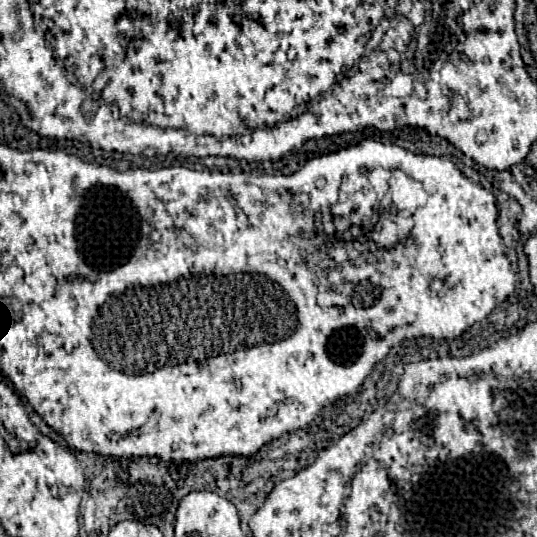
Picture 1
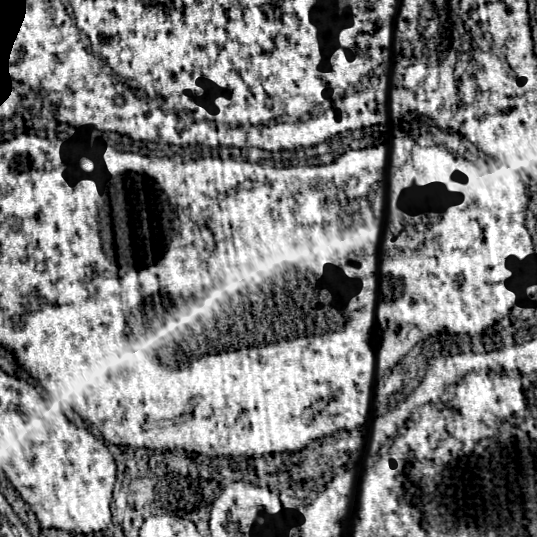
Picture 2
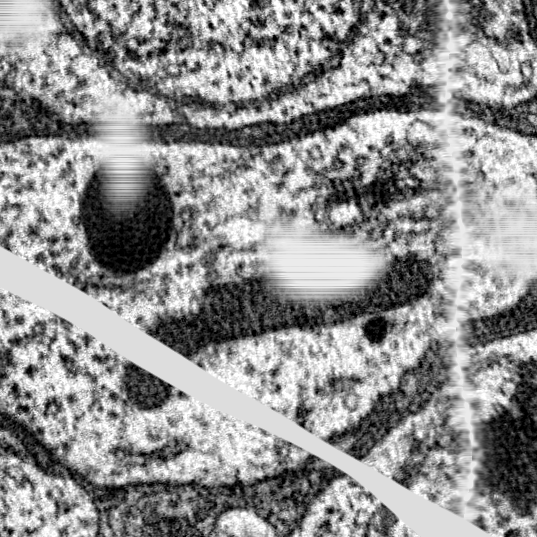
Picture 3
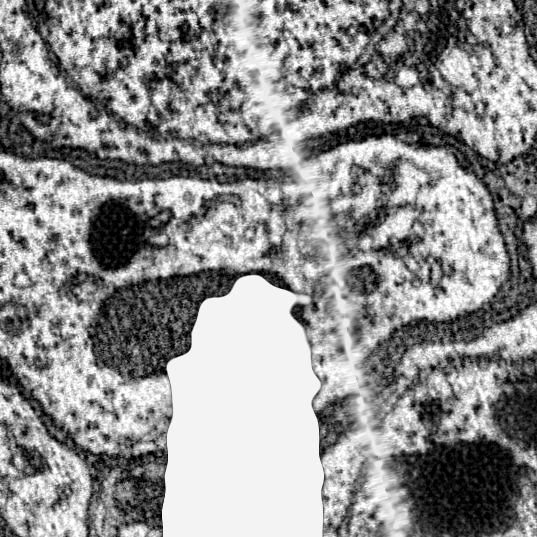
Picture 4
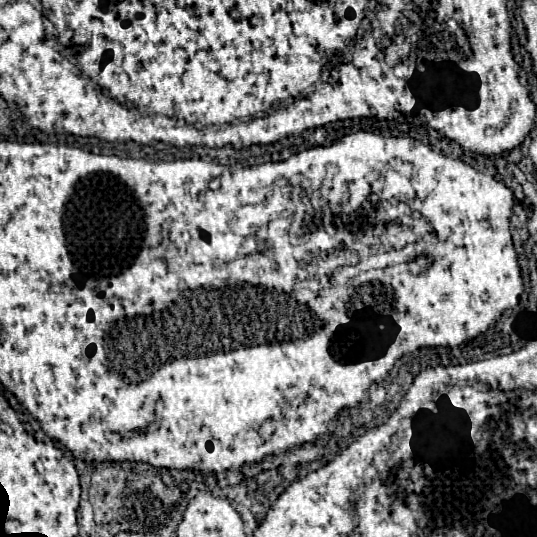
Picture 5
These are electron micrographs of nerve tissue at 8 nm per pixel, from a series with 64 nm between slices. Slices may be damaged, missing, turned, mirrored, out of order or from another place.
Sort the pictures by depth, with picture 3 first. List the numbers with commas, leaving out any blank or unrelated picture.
3, 5, 2, 1, 4

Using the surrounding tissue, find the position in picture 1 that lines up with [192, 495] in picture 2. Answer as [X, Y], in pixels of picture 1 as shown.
[159, 506]

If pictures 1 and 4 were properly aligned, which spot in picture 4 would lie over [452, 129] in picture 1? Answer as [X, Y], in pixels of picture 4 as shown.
[454, 117]

